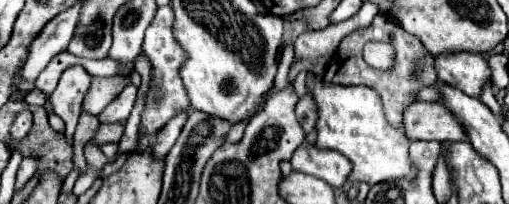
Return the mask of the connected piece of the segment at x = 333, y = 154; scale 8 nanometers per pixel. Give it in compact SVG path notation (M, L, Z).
M306 141L294 151L290 161L292 169L318 177L332 187L342 187L352 169L352 163L348 163L342 153L332 149L320 149L316 143Z

